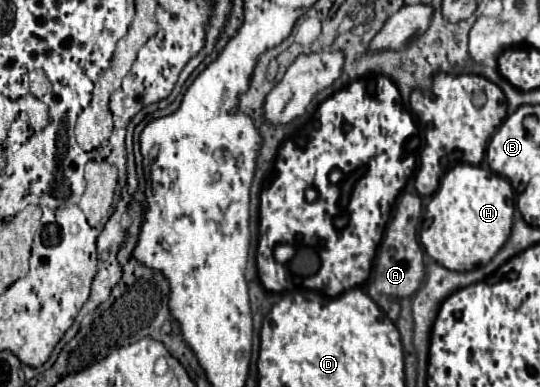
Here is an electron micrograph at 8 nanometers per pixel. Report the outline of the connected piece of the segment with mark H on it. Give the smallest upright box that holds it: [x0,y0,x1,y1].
[420,164,514,270]

